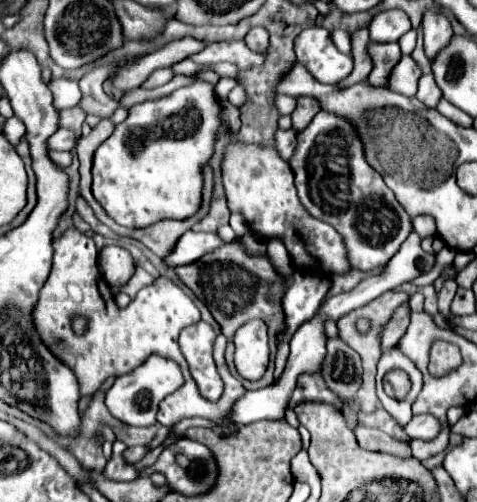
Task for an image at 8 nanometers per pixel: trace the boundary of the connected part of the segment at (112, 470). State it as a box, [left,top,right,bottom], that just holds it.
[103,441,137,481]

